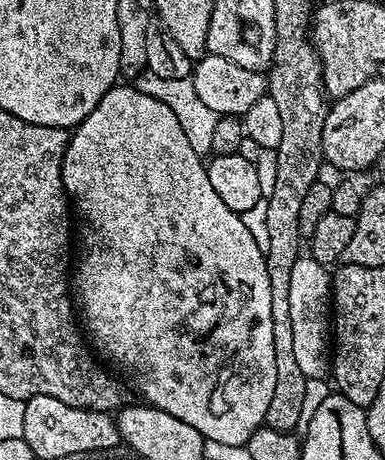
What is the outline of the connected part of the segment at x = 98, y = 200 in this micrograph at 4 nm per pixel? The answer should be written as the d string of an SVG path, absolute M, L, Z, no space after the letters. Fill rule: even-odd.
M133 84L122 85L114 85L88 117L73 127L62 161L62 183L77 221L78 218L82 221L82 227L76 230L76 250L82 255L79 258L77 255L78 271L72 274L81 325L99 355L107 354L120 369L142 382L142 394L146 397L143 399L149 405L176 416L176 420L184 420L184 424L192 424L206 442L233 440L244 444L252 433L250 422L261 423L266 417L268 360L272 359L272 292L268 289L265 253L253 240L252 232L245 228L242 215L228 208L212 188L207 163L203 155L188 144L188 136L184 136L184 128L180 128L176 112L172 112L168 104L140 92Z

